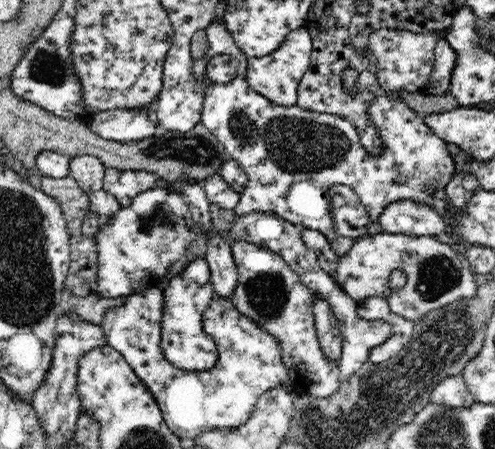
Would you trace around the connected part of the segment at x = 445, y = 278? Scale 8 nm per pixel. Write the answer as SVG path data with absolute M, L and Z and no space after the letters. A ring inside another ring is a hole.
M386 231L367 235L355 239L354 244L341 256L334 268L334 281L342 287L351 298L360 302L374 296L385 296L389 300L389 306L396 319L410 322L420 321L431 311L474 299L478 293L478 286L474 282L474 276L468 272L467 263L460 259L456 248L447 243L442 243L434 236L410 236L389 233ZM398 269L407 275L405 288L392 291L390 288L390 276Z

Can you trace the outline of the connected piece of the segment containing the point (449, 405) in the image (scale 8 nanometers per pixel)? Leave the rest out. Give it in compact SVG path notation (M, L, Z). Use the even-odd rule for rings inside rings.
M462 375L448 376L431 392L431 402L446 409L468 409L475 404L474 396Z

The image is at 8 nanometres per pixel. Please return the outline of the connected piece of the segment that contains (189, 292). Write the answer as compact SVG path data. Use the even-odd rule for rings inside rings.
M205 257L196 258L177 276L172 277L164 292L164 314L161 322L161 346L165 359L173 368L206 371L216 366L218 350L214 340L202 328L203 313L216 298L211 271Z

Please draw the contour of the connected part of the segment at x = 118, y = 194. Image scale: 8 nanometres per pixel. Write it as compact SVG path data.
M105 167L102 189L118 199L120 208L126 208L141 192L154 189L159 177L140 169L117 169Z

